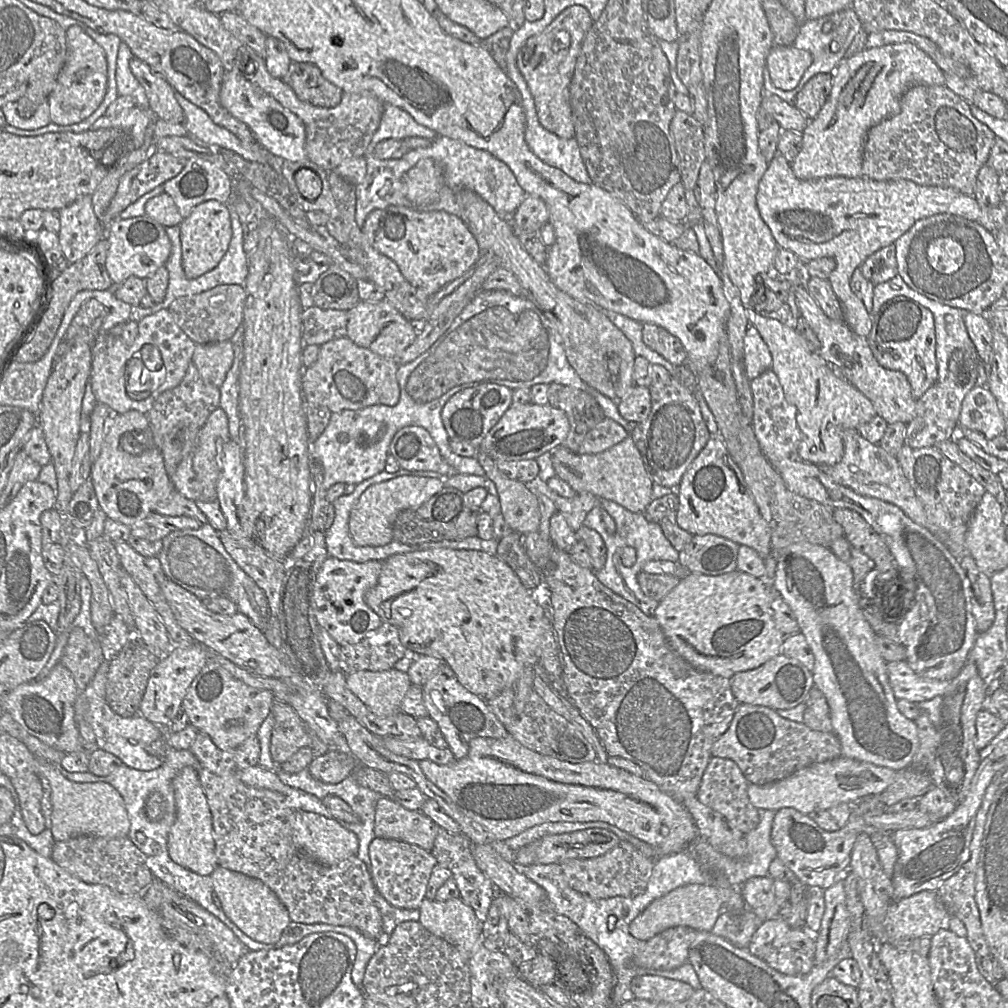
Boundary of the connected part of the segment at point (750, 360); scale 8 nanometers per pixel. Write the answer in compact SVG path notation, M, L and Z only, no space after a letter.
M748 327L743 339L743 364L747 377L752 380L770 369L771 354L753 327Z

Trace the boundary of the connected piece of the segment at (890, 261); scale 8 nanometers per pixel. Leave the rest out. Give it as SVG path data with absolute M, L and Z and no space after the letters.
M894 243L867 257L861 264L860 270L862 275L873 285L887 282L898 275Z

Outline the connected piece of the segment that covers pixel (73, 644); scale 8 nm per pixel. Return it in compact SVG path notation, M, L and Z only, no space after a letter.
M80 627L72 628L72 631L69 633L67 643L63 649L61 663L72 673L79 693L85 691L90 685L96 672L103 662L104 656L100 642L98 640L98 634L97 638L91 638L86 635L83 629Z

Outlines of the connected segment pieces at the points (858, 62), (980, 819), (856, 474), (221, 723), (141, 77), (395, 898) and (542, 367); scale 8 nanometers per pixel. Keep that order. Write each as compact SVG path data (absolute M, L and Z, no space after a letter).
M911 43L865 49L852 57L844 58L833 72L832 89L824 106L815 118L809 120L801 133L802 145L790 163L791 170L801 180L863 177L863 151L868 130L899 113L900 99L909 88L916 85L943 86L944 83L945 73L923 50Z
M1007 772L997 776L986 790L983 802L976 815L975 828L973 831L973 836L970 844L969 859L957 870L957 872L954 875L944 880L936 889L936 893L939 899L941 900L941 902L943 903L943 905L945 906L945 908L947 909L951 917L958 918L965 925L967 930L967 934L965 938L967 939L971 948L974 950L977 959L979 960L987 956L990 953L990 951L983 934L981 920L980 920L980 913L975 901L976 870L977 870L977 864L978 864L985 824L987 820L987 814L997 790L999 789L1000 785L1005 781L1006 777L1007 777Z
M848 429L843 433L844 454L841 461L832 466L820 467L835 482L849 487L855 492L892 503L901 508L917 524L929 529L935 535L935 525L927 517L921 501L903 474L897 456L885 451L879 444L863 438L858 429Z
M209 660L188 688L181 710L186 712L189 725L199 733L207 734L219 749L229 751L256 735L270 715L274 700L272 692L248 686L233 677L217 661Z
M134 56L130 61L130 69L144 88L149 100L149 110L155 118L184 124L183 110L175 98L174 89L165 78Z
M375 837L368 847L369 870L378 894L396 908L417 910L425 899L426 887L437 861L431 851L417 845Z
M480 289L455 318L451 326L435 343L414 360L400 365L397 371L400 386L399 401L392 406L373 405L358 410L341 410L331 414L329 423L318 438L311 443L311 457L317 461L323 472L323 489L328 490L335 483L358 484L382 472L389 455L390 443L398 430L405 426L418 425L431 434L444 460L458 473L485 476L485 471L476 457L464 457L454 453L450 438L442 421L441 412L446 402L455 393L482 383L496 383L515 388L531 388L535 384L562 384L589 393L610 418L626 429L629 434L638 425L621 417L617 401L613 401L589 387L578 376L567 360L560 333L551 324L536 304L526 296L517 296L505 290Z

